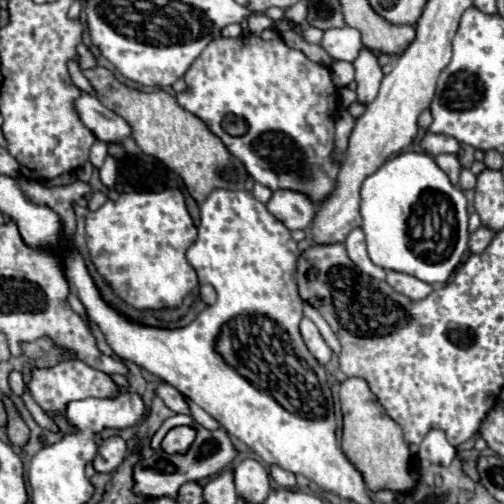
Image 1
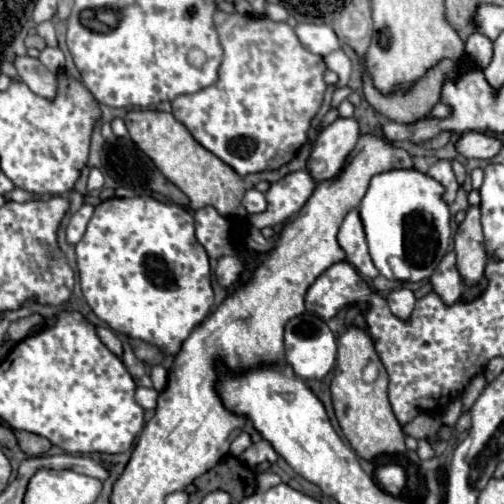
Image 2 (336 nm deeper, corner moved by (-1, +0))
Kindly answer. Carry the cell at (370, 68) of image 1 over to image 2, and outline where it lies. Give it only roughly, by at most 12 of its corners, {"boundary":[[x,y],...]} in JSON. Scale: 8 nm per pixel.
{"boundary":[[357,118],[321,130],[307,164],[315,182],[333,178],[359,138]]}

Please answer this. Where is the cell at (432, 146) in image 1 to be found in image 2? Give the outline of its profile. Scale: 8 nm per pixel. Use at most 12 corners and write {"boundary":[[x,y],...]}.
{"boundary":[[465,132],[455,148],[465,158],[493,158],[501,142]]}

